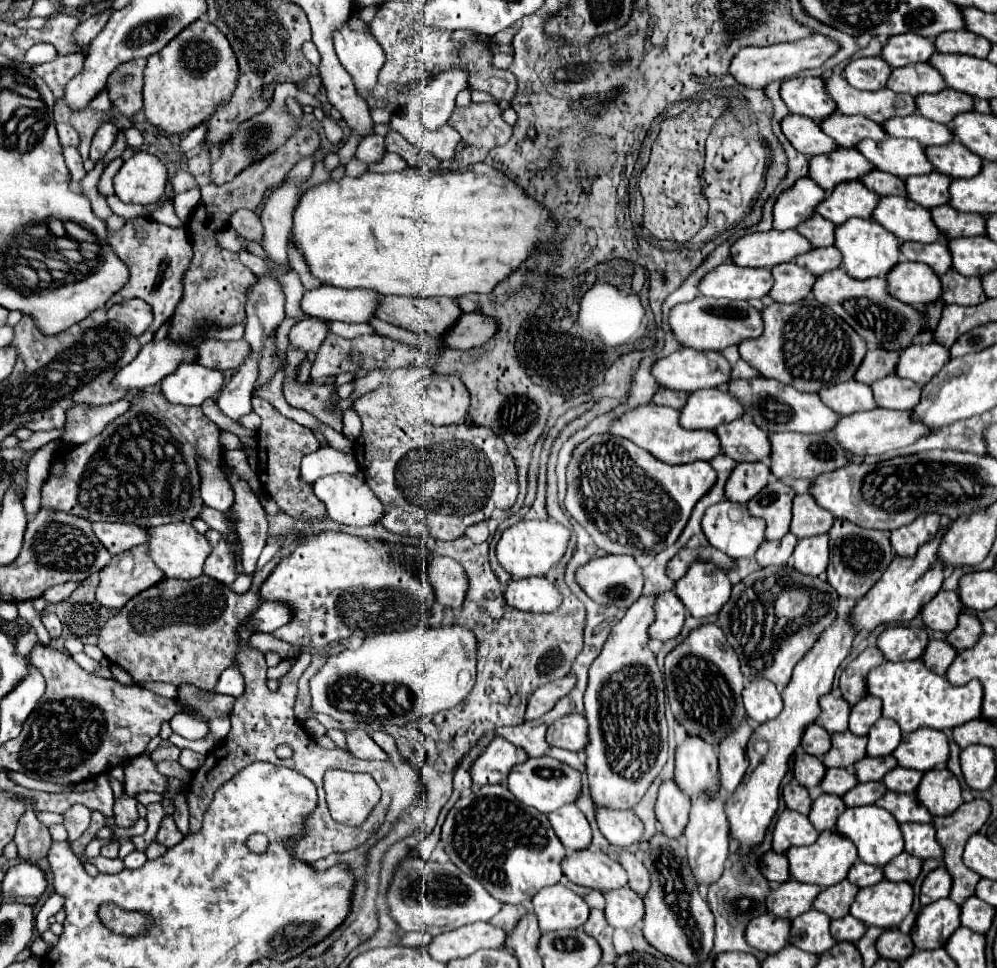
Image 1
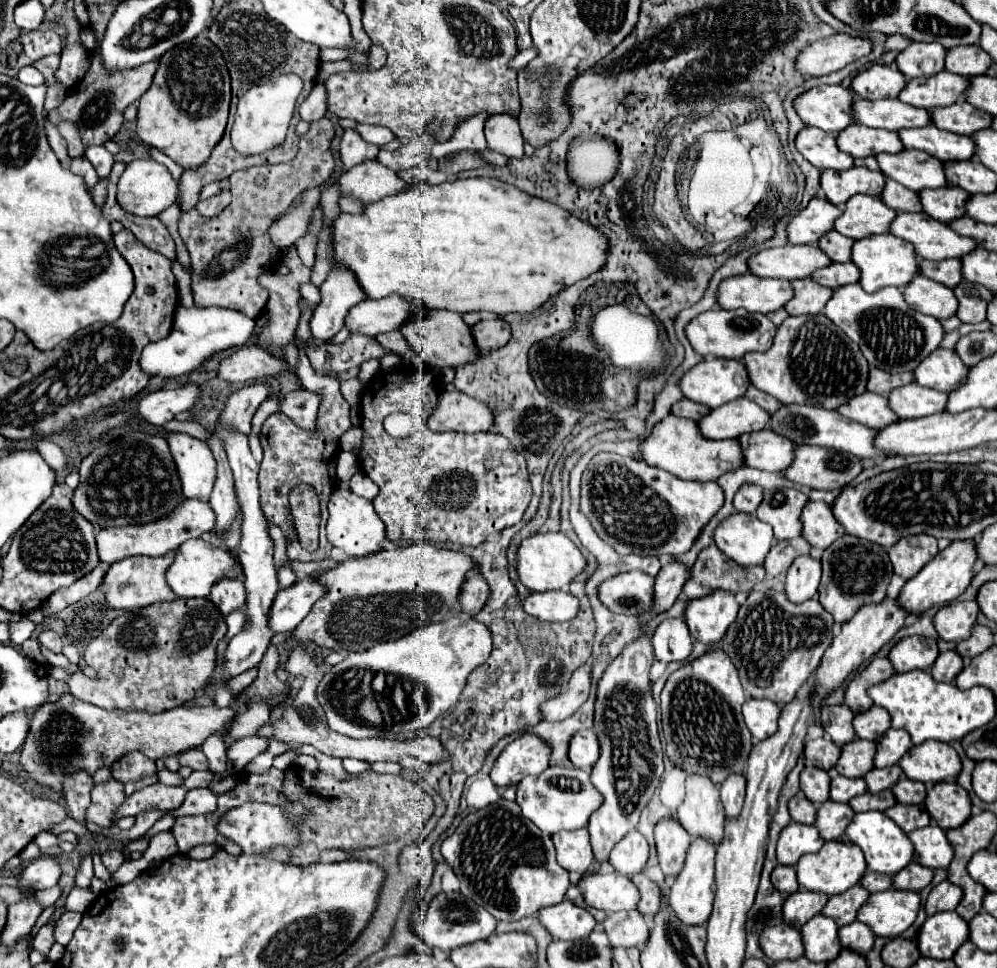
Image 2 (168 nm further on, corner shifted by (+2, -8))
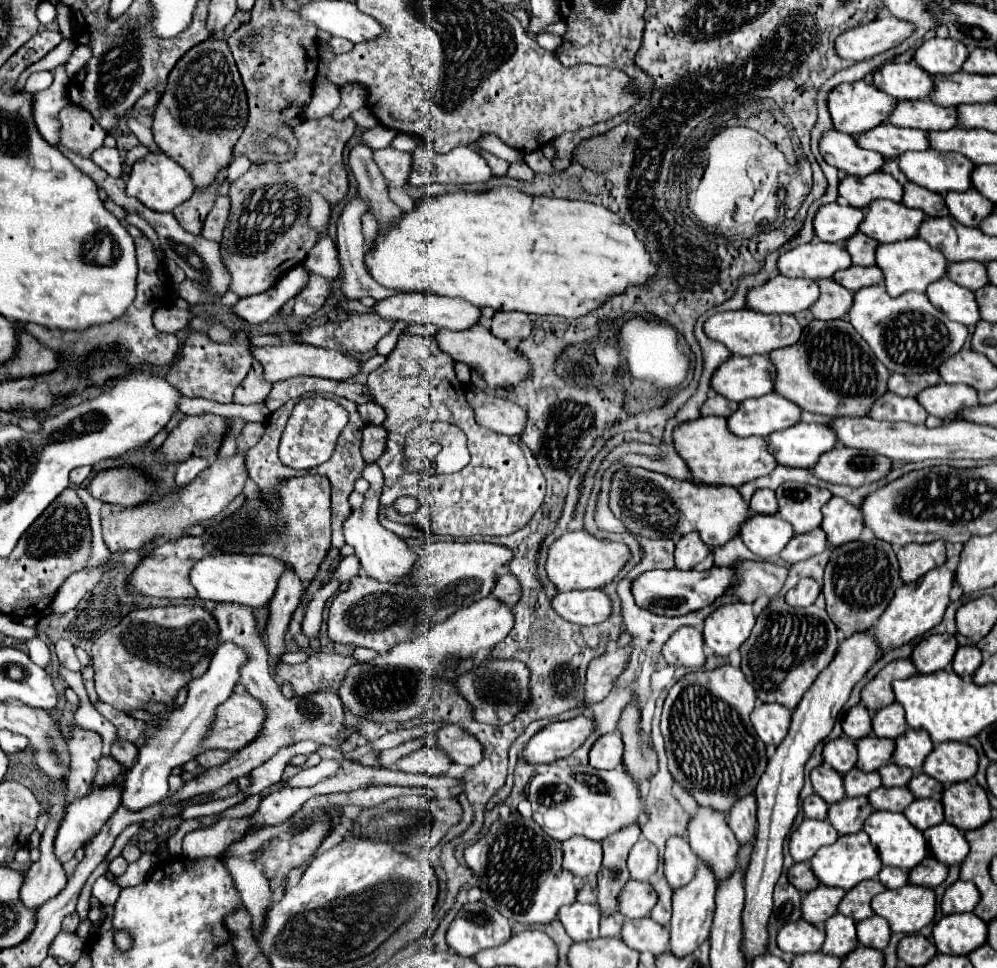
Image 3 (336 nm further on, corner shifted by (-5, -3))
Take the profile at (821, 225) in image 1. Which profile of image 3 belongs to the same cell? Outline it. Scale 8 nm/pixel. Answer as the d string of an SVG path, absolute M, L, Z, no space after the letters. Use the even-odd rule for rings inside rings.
M856 232L856 236L850 236L846 242L844 242L844 248L848 250L850 258L854 264L858 266L874 266L874 250L876 250L878 242L868 238L866 234L862 232Z

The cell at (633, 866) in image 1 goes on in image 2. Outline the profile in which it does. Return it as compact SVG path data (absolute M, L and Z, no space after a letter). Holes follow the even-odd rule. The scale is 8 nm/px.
M637 873L637 877L631 877L631 881L637 885L641 891L641 901L639 901L639 911L643 915L655 915L661 907L661 889L657 883L653 883L649 877L643 873Z

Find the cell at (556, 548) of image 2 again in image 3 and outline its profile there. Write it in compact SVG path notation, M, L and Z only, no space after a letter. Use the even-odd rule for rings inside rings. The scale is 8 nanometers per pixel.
M566 532L560 538L556 538L550 548L548 548L548 558L546 558L546 576L548 580L560 590L588 590L588 588L602 588L608 584L620 568L628 562L630 552L624 544L618 542L600 542L592 538L588 532Z

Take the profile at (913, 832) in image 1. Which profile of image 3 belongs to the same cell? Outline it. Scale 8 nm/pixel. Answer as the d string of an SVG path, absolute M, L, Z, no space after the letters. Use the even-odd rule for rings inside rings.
M948 822L928 828L924 832L924 838L932 850L932 856L946 866L960 864L970 850L968 842L964 838L964 832Z

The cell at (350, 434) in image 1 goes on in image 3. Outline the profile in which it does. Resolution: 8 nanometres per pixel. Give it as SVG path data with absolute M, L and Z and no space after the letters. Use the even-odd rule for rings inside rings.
M474 324L472 328L466 328L464 332L454 332L454 330L438 330L436 334L436 342L438 348L452 356L454 362L464 362L468 368L476 370L478 374L482 374L482 378L488 382L488 392L492 394L494 390L500 390L502 386L508 384L516 384L520 380L524 380L530 374L530 364L528 360L516 352L514 348L510 348L504 340L496 338L486 326L482 324Z

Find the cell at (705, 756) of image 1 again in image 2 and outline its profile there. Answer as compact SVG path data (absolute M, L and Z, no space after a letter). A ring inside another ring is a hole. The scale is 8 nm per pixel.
M687 775L687 797L677 809L677 819L693 839L701 837L717 847L723 841L725 827L719 787L713 785L709 777Z

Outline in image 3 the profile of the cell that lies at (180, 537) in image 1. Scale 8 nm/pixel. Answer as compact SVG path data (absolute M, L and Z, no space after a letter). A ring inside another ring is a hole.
M218 552L212 556L200 558L192 572L190 582L202 600L214 602L238 602L252 608L262 608L274 594L278 578L288 564L264 554L236 554L236 552Z

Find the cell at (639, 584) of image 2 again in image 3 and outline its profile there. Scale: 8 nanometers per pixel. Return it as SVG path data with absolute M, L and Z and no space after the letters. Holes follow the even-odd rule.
M728 566L722 568L710 568L706 572L682 572L682 570L650 570L640 574L632 582L632 596L640 608L646 608L650 612L662 614L662 616L682 616L688 612L694 612L698 608L704 608L712 604L718 596L722 596L732 584L734 584L734 572Z

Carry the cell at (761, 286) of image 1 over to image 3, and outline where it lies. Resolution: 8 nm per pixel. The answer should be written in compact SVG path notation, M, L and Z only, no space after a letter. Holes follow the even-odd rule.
M770 276L768 282L748 290L748 308L768 314L796 314L810 308L818 298L816 280Z

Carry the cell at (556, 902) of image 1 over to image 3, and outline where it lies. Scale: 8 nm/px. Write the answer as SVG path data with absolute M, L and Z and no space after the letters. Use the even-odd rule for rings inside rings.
M568 904L564 908L560 908L558 912L558 920L562 922L564 930L568 932L568 936L578 942L578 940L590 940L590 938L598 938L598 922L600 922L600 910L590 906L590 904Z

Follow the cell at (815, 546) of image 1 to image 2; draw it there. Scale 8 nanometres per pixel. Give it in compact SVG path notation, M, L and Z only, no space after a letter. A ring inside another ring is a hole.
M799 557L787 571L785 597L791 603L805 603L817 595L821 563L813 557Z

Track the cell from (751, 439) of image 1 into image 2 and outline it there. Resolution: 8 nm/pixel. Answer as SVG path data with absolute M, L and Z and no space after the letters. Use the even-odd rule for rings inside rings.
M763 429L739 437L745 465L761 471L785 471L793 463L795 443L789 437Z

